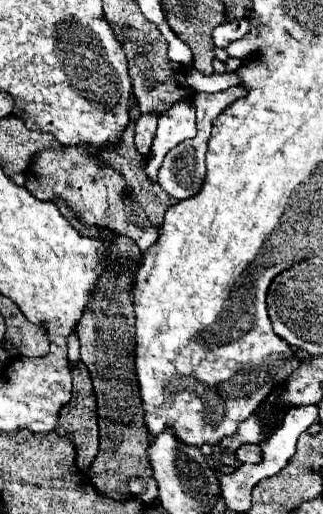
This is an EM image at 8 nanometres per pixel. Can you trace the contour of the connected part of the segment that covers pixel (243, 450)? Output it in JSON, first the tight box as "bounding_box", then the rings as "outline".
{"bounding_box":[235,445,263,465],"outline":[[[241,445],[235,455],[239,457],[241,463],[251,463],[251,465],[257,465],[263,461],[263,453],[261,453],[261,447],[259,445]]]}

